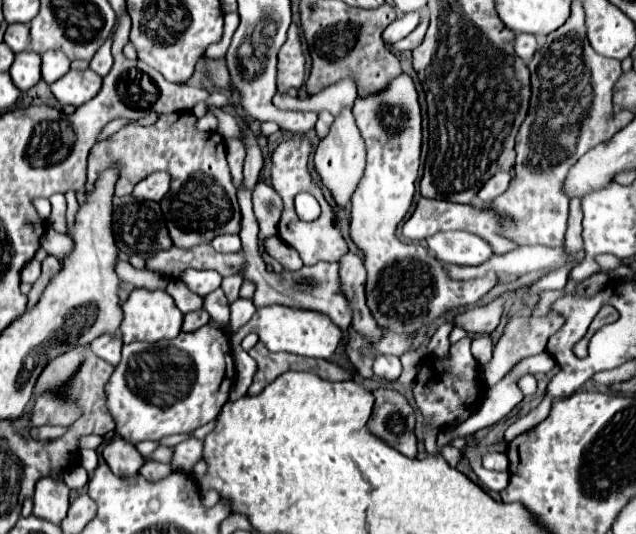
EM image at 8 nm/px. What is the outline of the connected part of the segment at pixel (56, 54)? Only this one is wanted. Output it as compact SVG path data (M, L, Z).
M51 49L51 51L45 51L41 55L43 59L43 65L41 65L41 77L47 81L47 83L55 83L59 77L63 77L69 67L71 67L71 61L67 59L67 55L59 49Z

